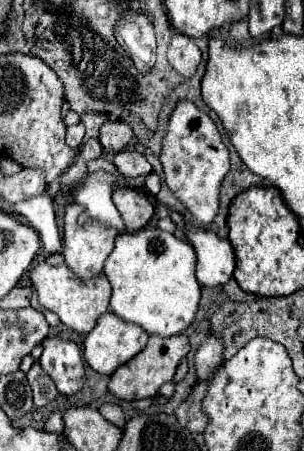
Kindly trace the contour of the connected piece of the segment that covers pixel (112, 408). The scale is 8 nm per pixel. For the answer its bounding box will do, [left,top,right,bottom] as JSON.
[99,404,125,428]

